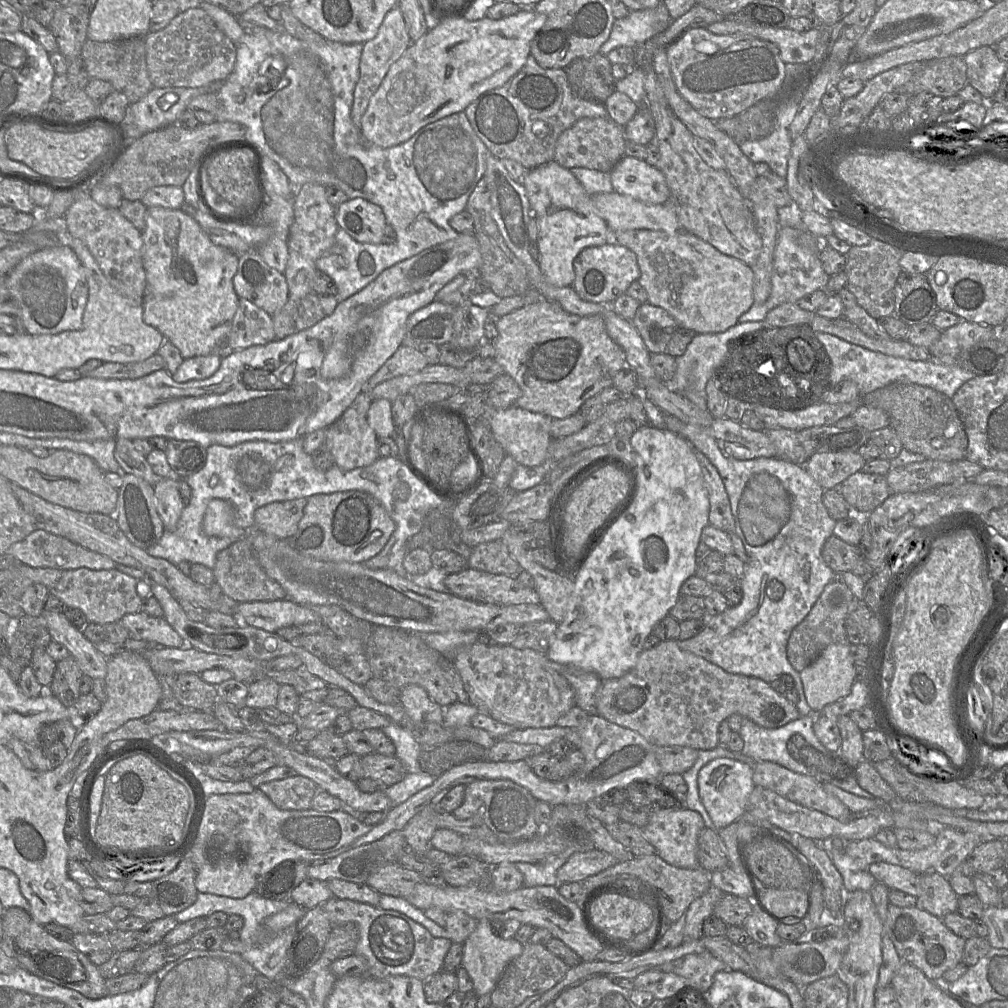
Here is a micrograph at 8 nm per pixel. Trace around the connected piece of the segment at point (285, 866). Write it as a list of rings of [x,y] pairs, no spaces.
[[[286,860],[256,878],[254,892],[272,901],[289,901],[291,892],[308,879],[308,862]]]

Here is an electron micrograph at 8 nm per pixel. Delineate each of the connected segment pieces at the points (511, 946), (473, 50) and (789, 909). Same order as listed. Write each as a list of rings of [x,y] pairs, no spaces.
[[[487,919],[477,920],[473,933],[463,943],[463,967],[473,982],[473,991],[477,996],[491,994],[497,985],[506,966],[521,955],[523,944],[515,939],[502,939],[495,936],[490,929],[490,921]]]
[[[439,6],[440,14],[441,9],[442,20],[438,23],[438,25],[429,29],[422,37],[410,44],[410,46],[406,49],[403,55],[391,65],[379,88],[372,95],[368,107],[361,118],[360,128],[362,136],[369,143],[384,148],[401,144],[411,138],[418,130],[420,130],[427,124],[437,121],[451,114],[464,111],[470,103],[472,103],[485,92],[503,86],[508,80],[515,76],[525,65],[526,60],[530,55],[532,40],[547,19],[546,15],[535,11],[534,7],[523,8],[517,14],[499,20],[493,20],[486,16],[482,19],[474,21],[469,21],[465,18],[465,10],[462,11],[455,8],[445,10],[442,6]]]
[[[755,878],[754,883],[759,892],[761,903],[775,918],[795,917],[795,919],[803,919],[807,915],[810,902],[806,889],[766,887],[757,878]]]

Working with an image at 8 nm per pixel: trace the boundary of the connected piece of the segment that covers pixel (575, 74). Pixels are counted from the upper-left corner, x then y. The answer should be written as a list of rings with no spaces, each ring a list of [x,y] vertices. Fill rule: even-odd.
[[[598,52],[591,57],[573,60],[565,71],[577,97],[604,104],[617,90],[611,67],[608,57]]]

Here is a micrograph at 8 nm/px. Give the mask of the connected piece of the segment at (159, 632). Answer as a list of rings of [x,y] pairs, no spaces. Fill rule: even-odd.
[[[139,611],[126,614],[118,622],[128,630],[130,638],[145,640],[165,647],[181,648],[186,646],[183,638],[164,617],[152,617]]]

